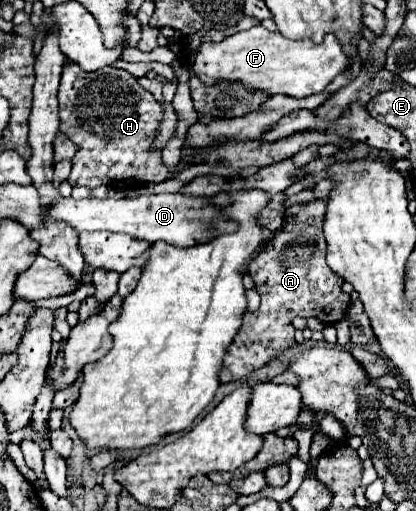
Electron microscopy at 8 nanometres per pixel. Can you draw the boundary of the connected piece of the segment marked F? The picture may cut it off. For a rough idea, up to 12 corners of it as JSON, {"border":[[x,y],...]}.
{"border":[[263,25],[201,45],[193,71],[271,95],[321,93],[349,65],[341,41]]}

